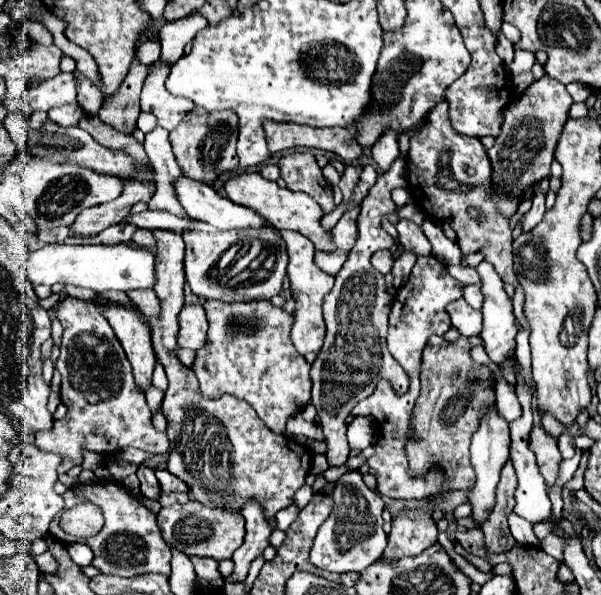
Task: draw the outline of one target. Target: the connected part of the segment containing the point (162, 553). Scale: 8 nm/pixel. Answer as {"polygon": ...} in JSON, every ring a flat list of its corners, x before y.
{"polygon":[[92,482,92,484,80,484,76,488,70,488,62,494,64,498,64,510,72,508,82,502,92,502,100,508,104,508,106,524,102,532,96,536,84,540,94,552,94,566,102,570,102,574,116,574,116,576,136,576,146,572,160,572,170,574,170,548,164,544,164,538,160,536,160,528,156,524,156,518,138,502,134,500,128,490,116,482]]}

